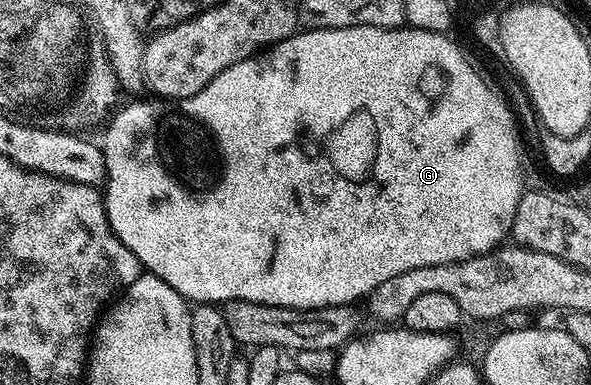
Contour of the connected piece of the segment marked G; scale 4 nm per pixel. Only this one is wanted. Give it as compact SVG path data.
M409 25L302 29L288 39L281 39L273 47L224 69L224 73L212 77L204 89L183 98L186 100L181 107L189 118L209 132L216 144L217 154L218 151L222 154L222 180L203 195L193 195L162 162L157 109L150 103L119 106L105 124L106 136L100 139L106 162L104 202L110 228L124 245L128 245L128 249L132 249L132 253L136 253L149 274L172 285L176 293L194 305L225 305L234 299L301 311L354 305L359 302L357 299L365 300L370 296L376 285L397 277L399 273L408 273L408 269L455 263L495 250L505 240L502 238L511 234L514 226L512 208L520 205L524 190L518 127L505 101L482 80L481 73L466 60L465 53L450 37L440 31L425 31Z

